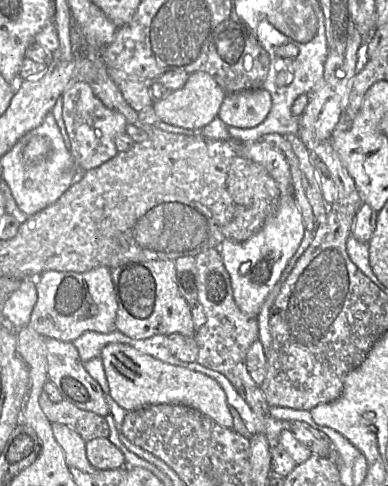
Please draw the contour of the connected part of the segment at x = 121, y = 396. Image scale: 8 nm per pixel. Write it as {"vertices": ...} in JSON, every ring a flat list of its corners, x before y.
{"vertices":[[108,344,100,356,110,395,127,412,147,405,181,404,200,411,225,428,233,428,225,392,214,379,205,374,165,363,126,344]]}

